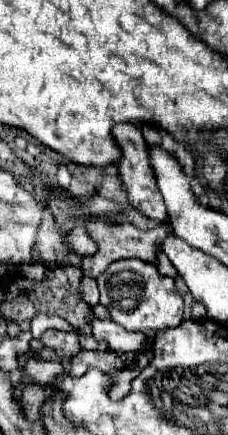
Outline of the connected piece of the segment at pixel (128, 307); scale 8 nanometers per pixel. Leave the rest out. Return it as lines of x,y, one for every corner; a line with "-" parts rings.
118,260
110,264
98,278
100,304
108,308
110,318
126,330
154,334
158,330
176,328
182,322
182,296
172,278
162,276
154,264
142,260

